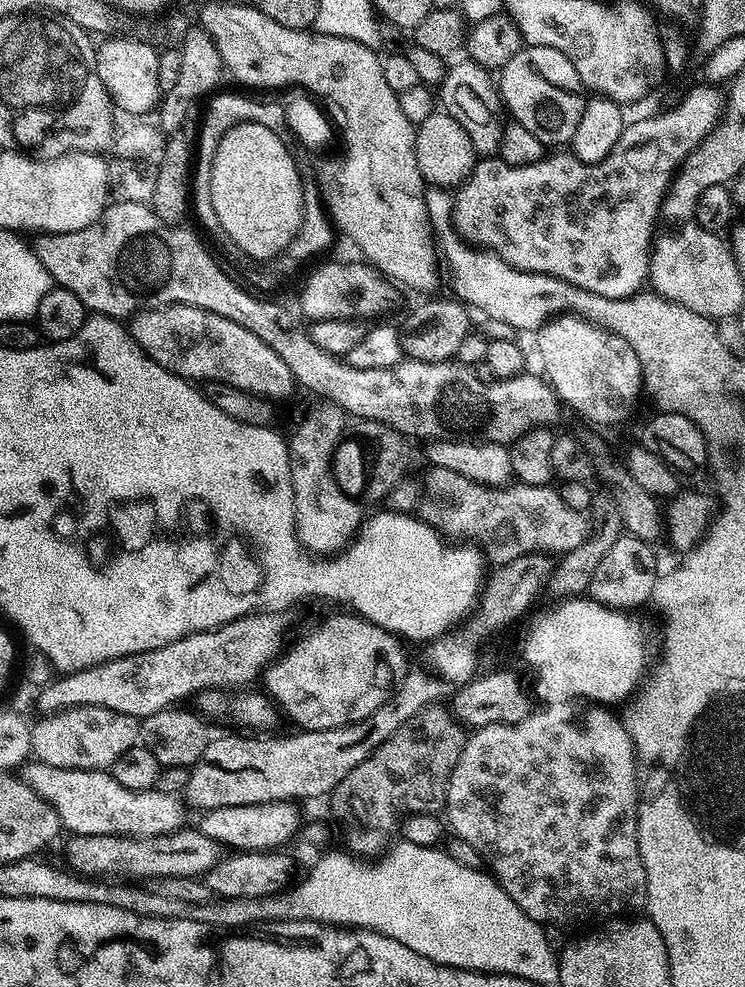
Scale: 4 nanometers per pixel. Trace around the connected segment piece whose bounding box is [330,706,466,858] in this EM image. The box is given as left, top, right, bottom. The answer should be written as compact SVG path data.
M433 706L414 714L414 718L398 726L398 730L394 730L394 734L390 734L390 738L386 738L386 742L366 758L366 762L358 762L358 766L354 766L354 770L350 770L350 774L346 774L346 778L342 778L330 793L333 810L344 820L357 820L348 832L347 847L361 857L375 857L385 851L388 835L397 831L398 818L405 814L439 813L448 803L450 774L462 754L465 739L465 725L451 711L448 713L444 706Z

